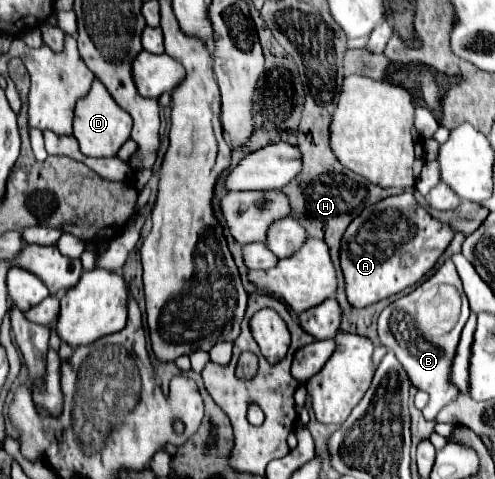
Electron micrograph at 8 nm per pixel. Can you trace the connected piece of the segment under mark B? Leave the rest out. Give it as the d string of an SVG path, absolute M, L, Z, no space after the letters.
M446 259L438 269L436 269L436 273L432 275L432 277L428 277L424 283L420 283L410 295L404 295L404 297L400 297L398 301L394 301L394 303L390 303L388 307L384 307L382 309L382 313L380 313L380 319L378 319L378 335L380 335L380 341L382 341L382 345L386 345L390 351L394 351L396 353L396 357L400 359L400 363L404 365L404 369L406 369L406 373L410 375L410 379L412 379L412 383L418 387L418 389L422 389L422 391L426 391L428 393L428 403L426 403L426 407L422 409L422 413L424 413L424 417L428 419L428 421L432 421L432 419L436 419L436 415L438 415L438 411L444 407L444 405L448 405L456 395L458 395L458 389L454 387L454 385L450 385L450 365L452 365L452 359L454 359L454 353L456 353L456 345L458 345L458 339L460 339L460 331L462 331L462 327L464 327L464 323L466 323L466 319L468 319L468 305L466 305L466 299L462 297L462 315L460 315L460 319L458 319L458 325L452 329L452 331L448 331L448 333L444 333L444 335L430 335L430 333L420 333L418 331L418 325L416 325L416 307L414 307L414 303L416 303L416 299L420 297L420 293L424 291L424 289L428 289L428 287L432 287L432 285L438 285L438 283L448 283L448 285L454 285L460 293L462 293L462 281L460 281L460 277L458 277L458 273L456 273L456 267L454 267L454 263L450 261L450 259Z

